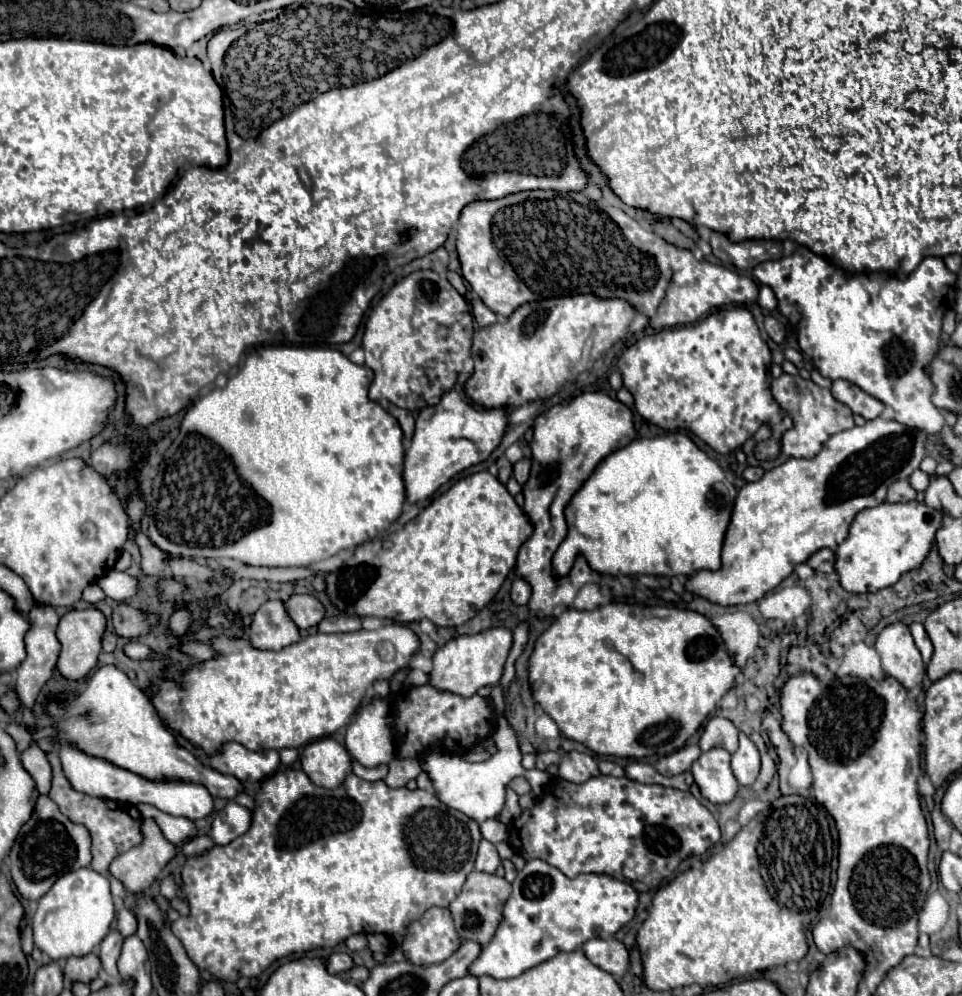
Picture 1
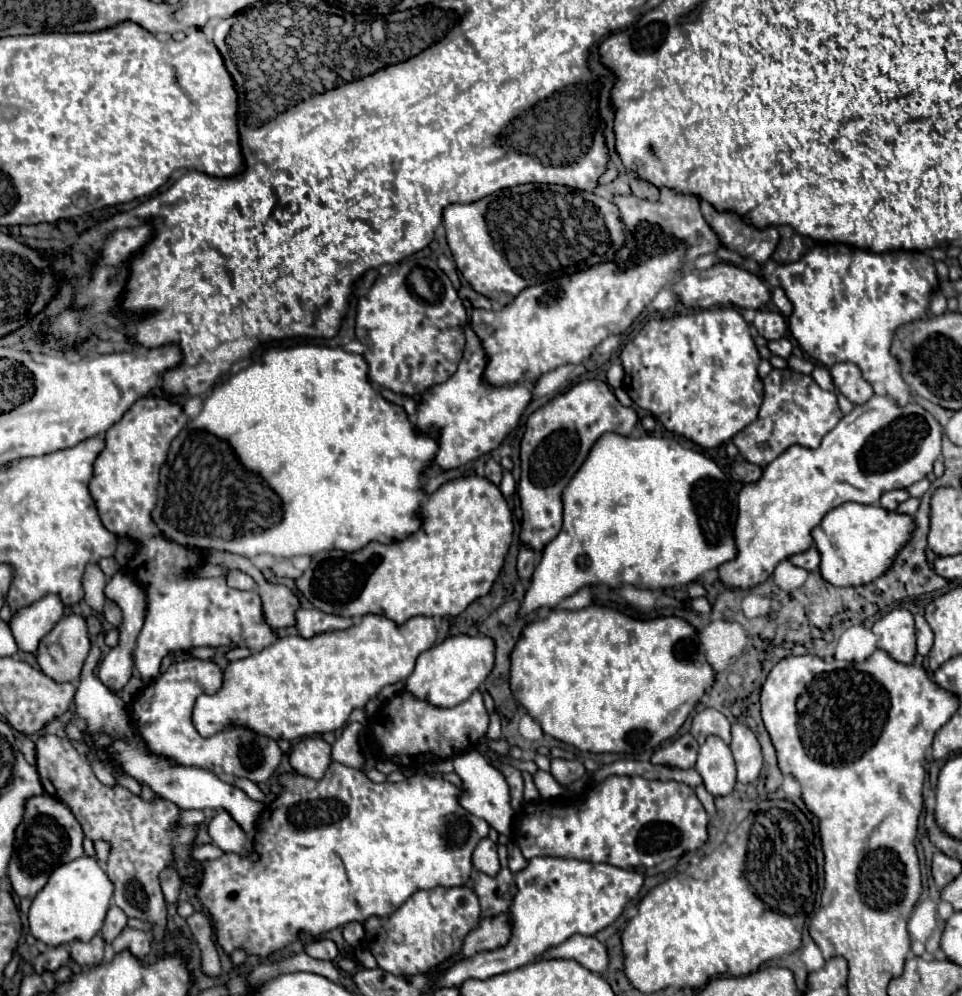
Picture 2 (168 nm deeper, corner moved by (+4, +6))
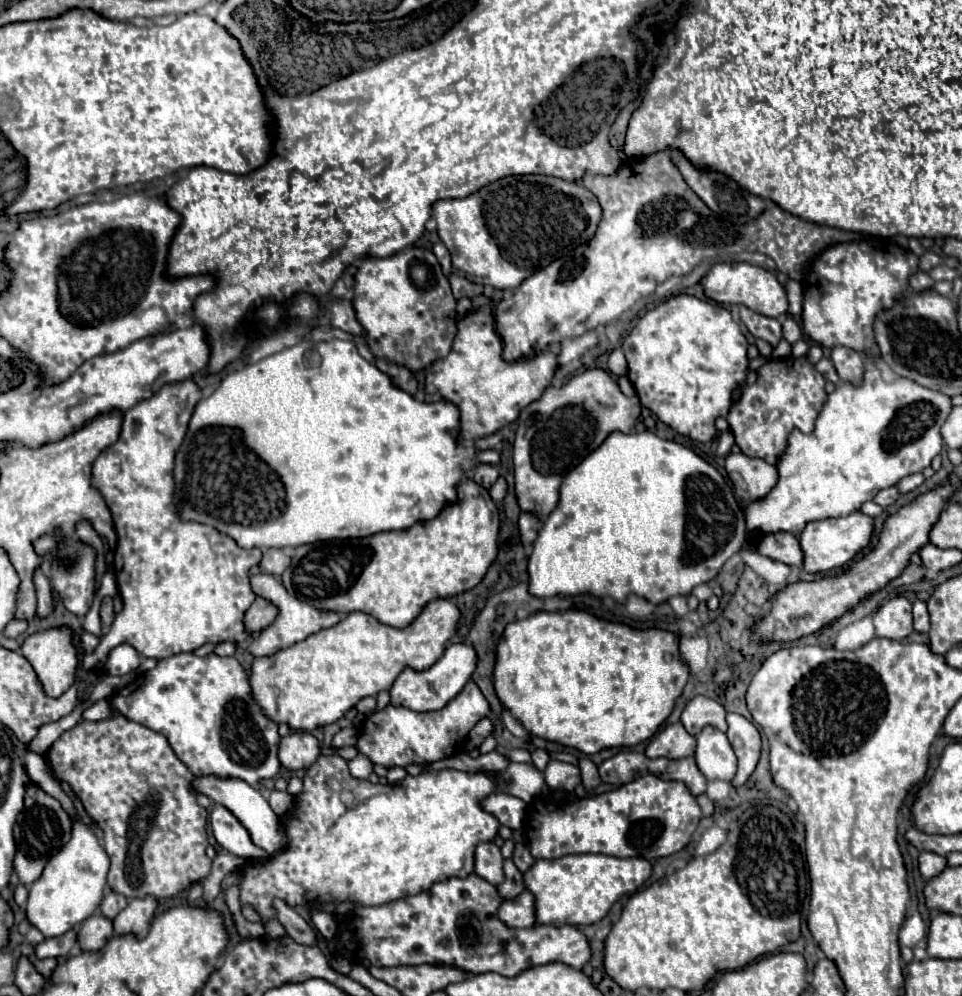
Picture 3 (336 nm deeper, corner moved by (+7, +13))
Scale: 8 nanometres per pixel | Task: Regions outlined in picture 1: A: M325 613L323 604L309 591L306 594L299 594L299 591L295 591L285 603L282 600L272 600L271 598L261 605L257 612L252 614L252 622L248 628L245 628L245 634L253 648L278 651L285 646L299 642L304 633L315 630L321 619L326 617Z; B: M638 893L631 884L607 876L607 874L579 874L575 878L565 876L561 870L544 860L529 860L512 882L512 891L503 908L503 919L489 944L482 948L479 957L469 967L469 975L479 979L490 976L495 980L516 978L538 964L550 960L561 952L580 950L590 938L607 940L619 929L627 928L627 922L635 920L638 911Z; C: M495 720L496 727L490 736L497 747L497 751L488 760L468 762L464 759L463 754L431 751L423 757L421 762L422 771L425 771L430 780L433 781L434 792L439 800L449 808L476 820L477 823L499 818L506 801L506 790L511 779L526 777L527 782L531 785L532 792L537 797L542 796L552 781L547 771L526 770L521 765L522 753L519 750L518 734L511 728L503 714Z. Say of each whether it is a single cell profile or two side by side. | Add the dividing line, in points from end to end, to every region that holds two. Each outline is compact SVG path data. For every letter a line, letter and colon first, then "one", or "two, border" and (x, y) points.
A: two, border (284, 603), (284, 610), (288, 617), (303, 633)
B: one
C: one

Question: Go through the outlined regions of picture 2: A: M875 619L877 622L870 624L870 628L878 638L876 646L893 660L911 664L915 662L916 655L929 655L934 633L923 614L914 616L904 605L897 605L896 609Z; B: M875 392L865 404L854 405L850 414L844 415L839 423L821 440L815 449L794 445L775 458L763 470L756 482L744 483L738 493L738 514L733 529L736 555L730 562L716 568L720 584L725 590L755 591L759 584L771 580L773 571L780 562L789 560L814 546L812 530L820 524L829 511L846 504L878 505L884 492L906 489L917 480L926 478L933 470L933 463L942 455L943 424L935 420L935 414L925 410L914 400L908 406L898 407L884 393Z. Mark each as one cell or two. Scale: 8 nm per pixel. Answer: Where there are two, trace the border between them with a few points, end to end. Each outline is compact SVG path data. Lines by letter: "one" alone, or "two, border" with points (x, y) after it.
A: two, border (914, 616), (915, 648), (918, 654)
B: one

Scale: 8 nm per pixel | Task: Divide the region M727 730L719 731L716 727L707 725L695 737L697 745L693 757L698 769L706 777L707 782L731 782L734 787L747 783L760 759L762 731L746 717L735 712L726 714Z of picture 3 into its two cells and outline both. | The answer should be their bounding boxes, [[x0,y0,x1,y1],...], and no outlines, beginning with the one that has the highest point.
[[726,712,762,787],[693,725,737,782]]

